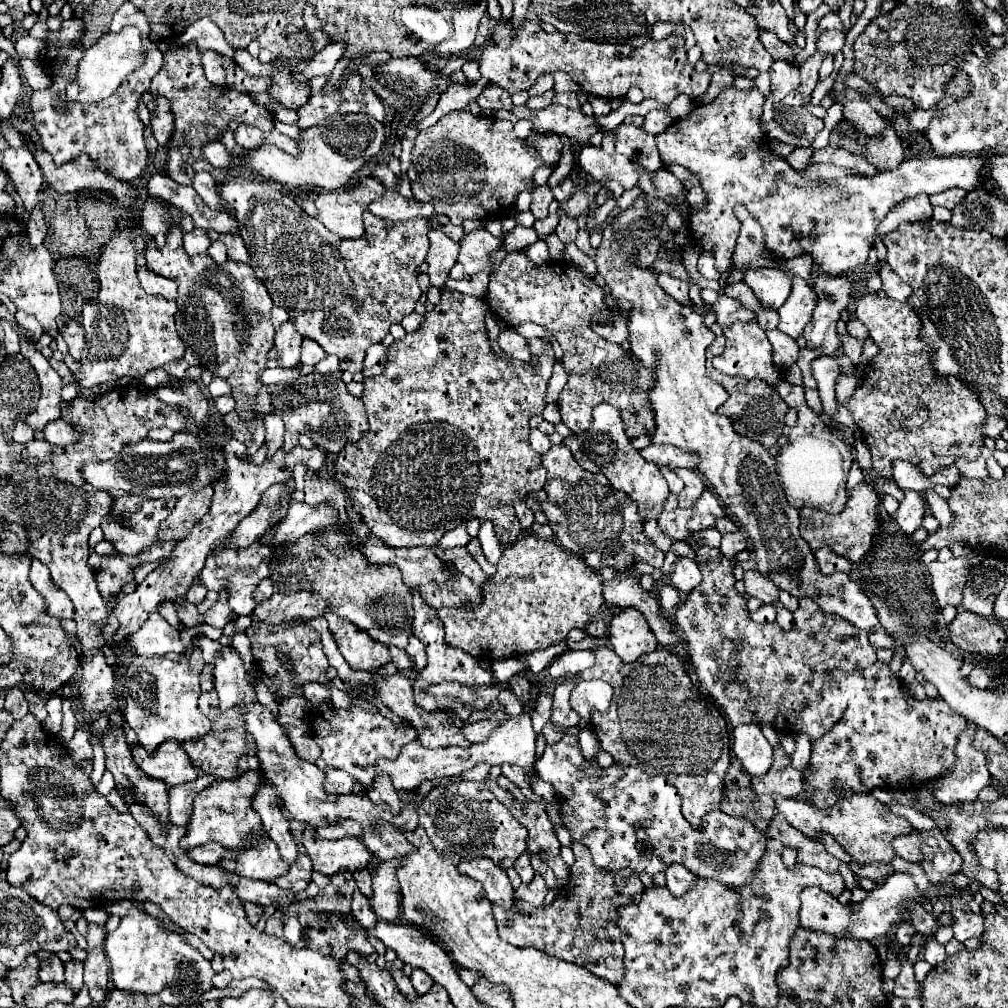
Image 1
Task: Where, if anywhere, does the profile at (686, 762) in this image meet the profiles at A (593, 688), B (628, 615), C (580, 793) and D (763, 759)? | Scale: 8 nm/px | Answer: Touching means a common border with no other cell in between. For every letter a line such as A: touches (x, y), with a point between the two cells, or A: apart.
A: touches (611, 697)
B: touches (623, 660)
C: touches (673, 786)
D: touches (730, 743)

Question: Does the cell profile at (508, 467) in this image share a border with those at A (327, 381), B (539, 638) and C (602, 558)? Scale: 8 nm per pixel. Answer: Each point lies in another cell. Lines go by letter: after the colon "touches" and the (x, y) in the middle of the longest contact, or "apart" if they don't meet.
A: touches (364, 432)
B: touches (514, 541)
C: touches (545, 470)

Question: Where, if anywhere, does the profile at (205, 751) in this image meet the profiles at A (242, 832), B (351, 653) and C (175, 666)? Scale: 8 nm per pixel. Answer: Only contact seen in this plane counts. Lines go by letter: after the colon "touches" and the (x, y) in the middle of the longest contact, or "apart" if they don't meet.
A: touches (227, 779)
B: apart
C: touches (198, 738)

